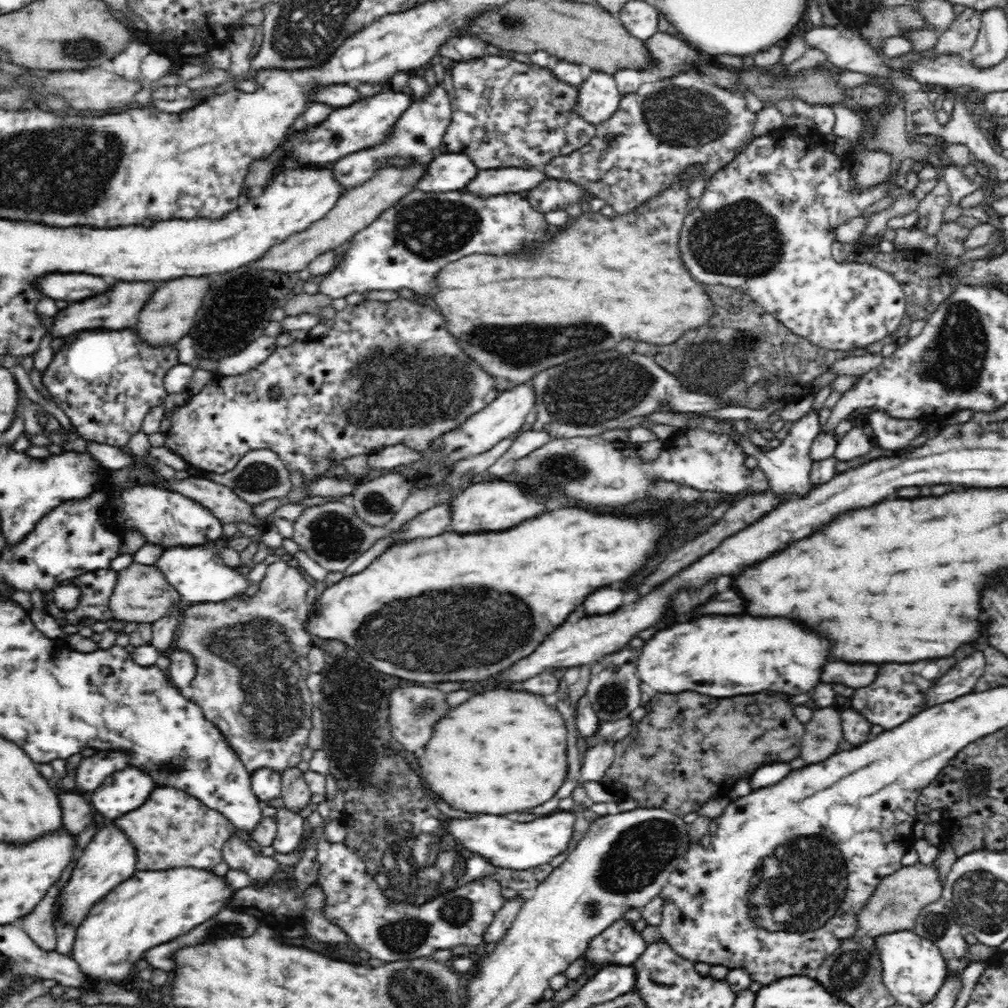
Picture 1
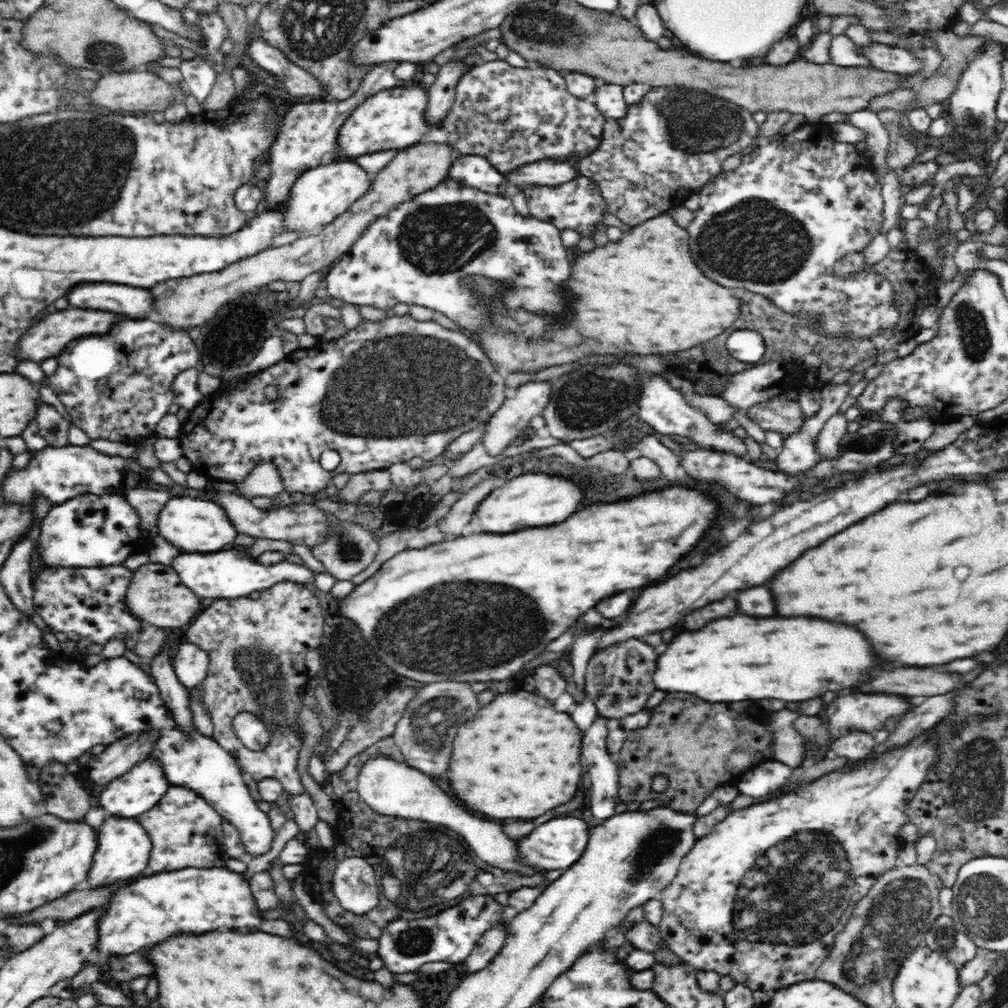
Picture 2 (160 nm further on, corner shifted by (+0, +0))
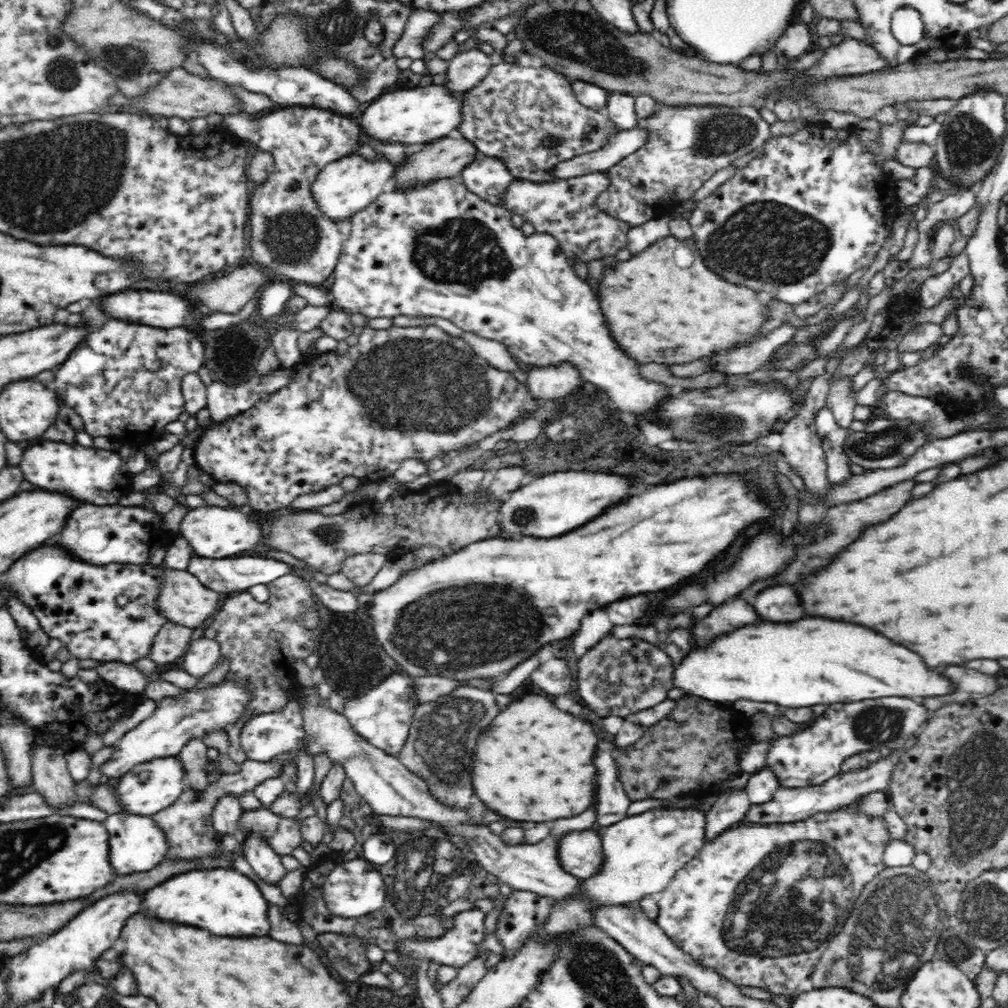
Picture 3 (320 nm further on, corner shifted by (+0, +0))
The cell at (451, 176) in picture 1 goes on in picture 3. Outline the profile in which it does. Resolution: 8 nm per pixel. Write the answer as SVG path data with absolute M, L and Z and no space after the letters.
M480 156L467 164L460 178L470 192L494 205L500 203L515 180L500 159L486 156Z

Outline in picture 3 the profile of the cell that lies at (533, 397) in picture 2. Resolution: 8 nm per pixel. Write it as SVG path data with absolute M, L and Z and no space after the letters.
M556 363L544 367L529 367L527 390L531 398L550 404L552 400L565 398L584 378L572 363Z

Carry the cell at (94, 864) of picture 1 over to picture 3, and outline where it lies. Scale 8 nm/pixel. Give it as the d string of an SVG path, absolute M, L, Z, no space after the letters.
M131 813L108 815L103 825L108 828L107 834L110 834L110 864L118 875L148 872L164 862L162 858L166 856L166 836L162 836L163 831L160 830L152 816Z

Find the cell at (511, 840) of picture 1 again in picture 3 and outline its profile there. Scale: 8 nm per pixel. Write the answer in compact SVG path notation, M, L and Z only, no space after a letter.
M593 829L563 834L559 838L559 863L578 879L593 877L603 864L601 837Z

